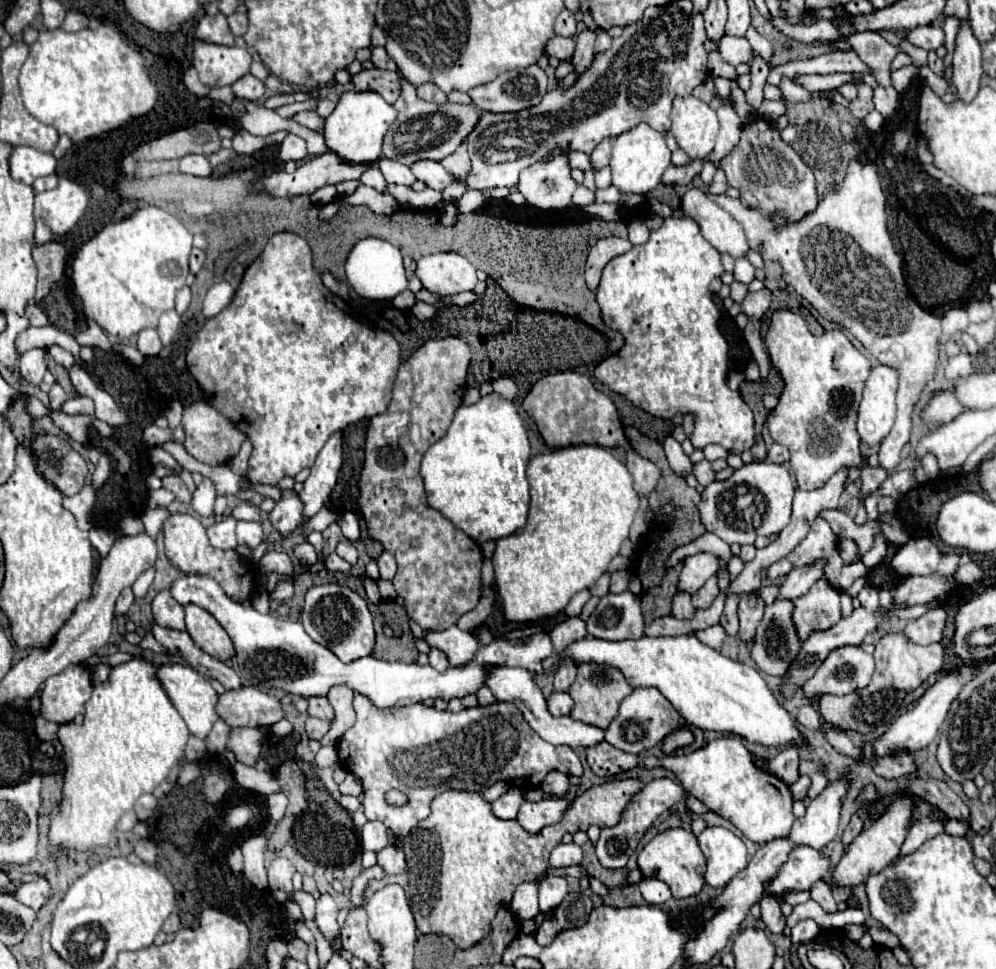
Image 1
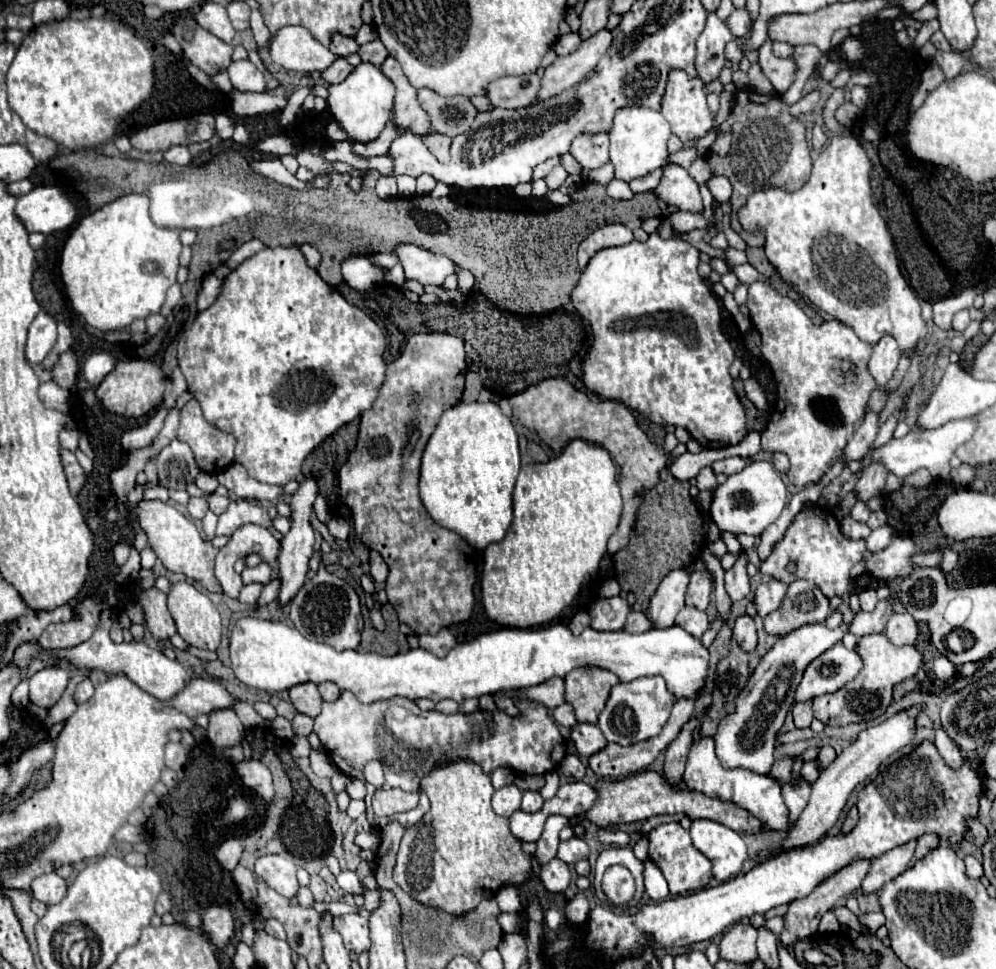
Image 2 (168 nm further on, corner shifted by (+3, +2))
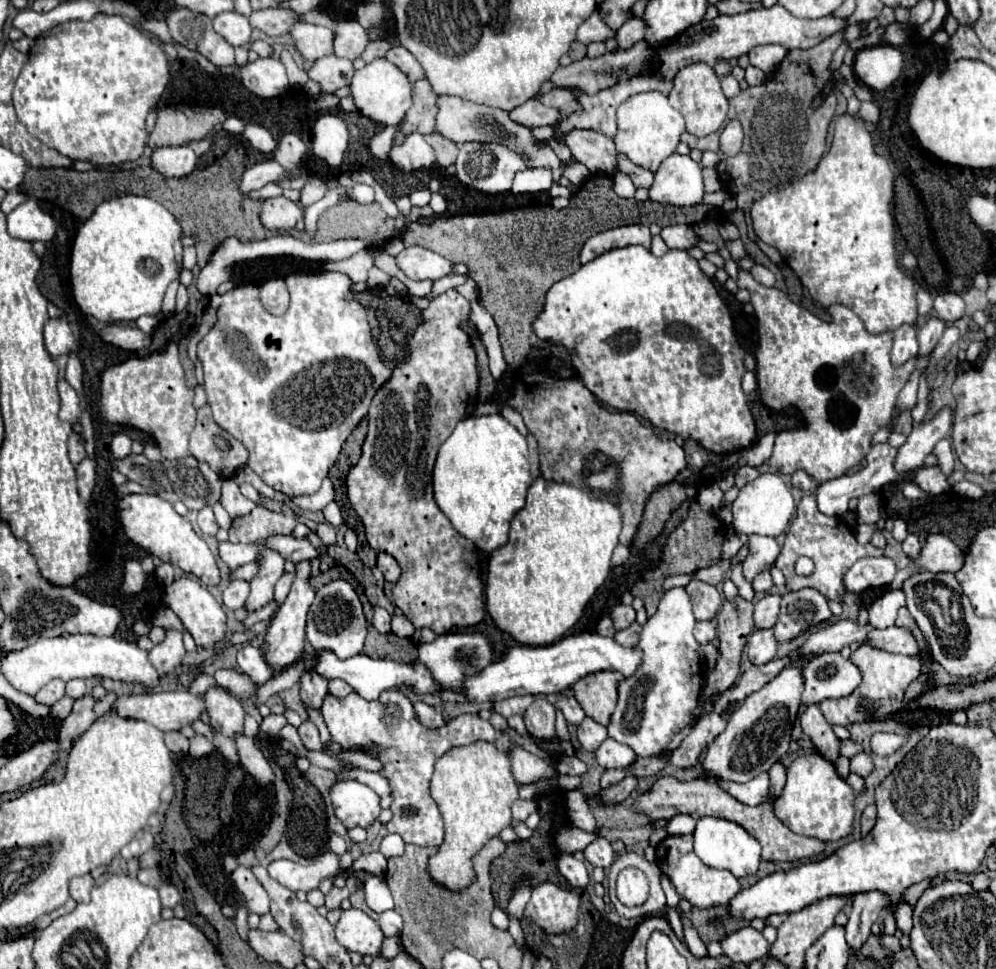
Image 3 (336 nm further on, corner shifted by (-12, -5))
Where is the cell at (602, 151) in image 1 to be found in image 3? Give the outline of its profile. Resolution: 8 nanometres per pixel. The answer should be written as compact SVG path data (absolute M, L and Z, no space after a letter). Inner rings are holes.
M572 131L568 135L568 149L578 163L584 163L590 173L614 175L618 153L614 149L614 139L600 135L596 131Z

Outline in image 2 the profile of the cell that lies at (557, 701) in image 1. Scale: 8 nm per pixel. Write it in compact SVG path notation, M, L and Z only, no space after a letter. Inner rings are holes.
M561 704L553 710L553 718L559 726L565 726L565 728L575 728L577 726L577 718L575 718L575 712L573 712L573 706L571 704Z

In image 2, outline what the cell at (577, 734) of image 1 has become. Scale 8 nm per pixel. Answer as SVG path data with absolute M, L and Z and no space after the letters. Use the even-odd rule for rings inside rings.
M577 724L573 728L571 740L575 742L575 748L583 758L589 758L591 754L595 754L607 746L605 736L601 734L599 726L595 726L595 724Z

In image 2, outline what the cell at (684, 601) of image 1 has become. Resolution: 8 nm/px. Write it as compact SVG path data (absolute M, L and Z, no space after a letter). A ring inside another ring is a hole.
M685 606L679 614L677 614L677 626L681 626L685 632L689 632L691 636L701 638L701 634L709 628L709 620L705 612L699 612L697 608L689 608Z

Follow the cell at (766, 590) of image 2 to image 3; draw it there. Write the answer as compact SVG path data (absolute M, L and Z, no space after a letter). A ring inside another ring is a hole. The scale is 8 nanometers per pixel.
M766 595L756 603L756 607L754 607L756 627L772 629L776 625L778 615L780 615L780 601L782 601L780 595Z

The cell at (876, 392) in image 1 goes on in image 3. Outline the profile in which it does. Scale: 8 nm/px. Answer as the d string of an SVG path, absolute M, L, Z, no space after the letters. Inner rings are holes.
M902 325L894 331L894 345L892 345L892 365L900 367L902 363L906 363L908 359L918 355L918 341L916 341L916 329Z

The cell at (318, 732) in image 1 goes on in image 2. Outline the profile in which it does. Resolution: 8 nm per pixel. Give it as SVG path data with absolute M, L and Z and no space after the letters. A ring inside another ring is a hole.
M297 714L291 724L293 724L293 732L297 736L309 736L313 732L313 718L309 718L305 714Z

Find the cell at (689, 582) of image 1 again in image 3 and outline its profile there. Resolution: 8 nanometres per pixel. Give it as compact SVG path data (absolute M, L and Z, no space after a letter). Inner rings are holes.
M674 587L662 597L658 611L644 623L638 647L644 651L644 663L632 679L624 679L618 687L618 705L608 725L608 737L634 749L640 757L664 751L676 733L680 733L692 717L702 687L702 669L698 659L698 641L692 635L694 613L690 595L684 587Z

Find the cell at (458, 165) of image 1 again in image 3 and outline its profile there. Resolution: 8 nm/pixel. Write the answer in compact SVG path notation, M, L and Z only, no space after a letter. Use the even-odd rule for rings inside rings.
M436 131L430 133L430 135L426 135L424 139L434 147L436 155L438 155L438 165L440 167L448 167L448 165L456 163L456 155L458 155L458 145L456 143L452 143L450 139L442 137Z

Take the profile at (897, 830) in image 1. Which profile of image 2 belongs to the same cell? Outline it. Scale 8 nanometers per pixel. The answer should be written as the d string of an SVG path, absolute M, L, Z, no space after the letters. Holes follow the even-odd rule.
M857 860L857 862L849 864L849 866L845 866L843 870L839 870L837 874L829 876L829 878L827 878L823 884L819 884L809 896L791 902L789 908L787 908L787 912L785 912L785 916L783 916L785 928L783 928L783 932L779 934L779 942L787 948L787 946L793 946L797 940L807 940L811 934L815 934L821 916L823 916L827 910L831 910L831 908L837 904L837 900L839 900L841 896L847 896L847 894L851 894L851 892L855 892L855 890L859 888L861 880L863 880L865 874L869 872L869 866L871 866L869 860Z

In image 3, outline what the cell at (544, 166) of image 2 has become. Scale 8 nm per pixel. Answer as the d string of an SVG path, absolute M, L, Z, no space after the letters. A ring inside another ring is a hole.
M548 167L540 169L528 169L516 175L512 191L514 193L538 193L548 191L552 187L552 171Z

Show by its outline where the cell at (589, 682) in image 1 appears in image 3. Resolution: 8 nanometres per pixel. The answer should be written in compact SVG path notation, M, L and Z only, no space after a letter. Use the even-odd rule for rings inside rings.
M598 671L586 675L572 687L574 697L588 717L606 727L618 701L620 681L624 681L624 677L616 671Z

